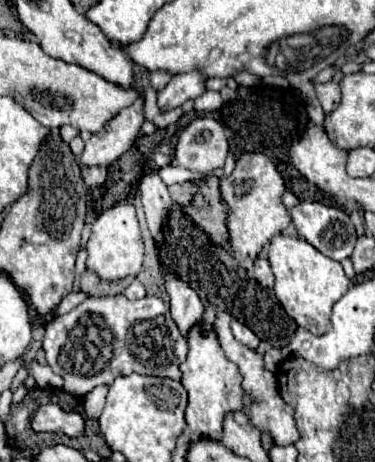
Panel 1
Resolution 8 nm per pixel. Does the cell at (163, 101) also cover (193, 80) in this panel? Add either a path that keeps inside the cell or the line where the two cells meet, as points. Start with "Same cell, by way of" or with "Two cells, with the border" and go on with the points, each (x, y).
Same cell, by way of (170, 89)

